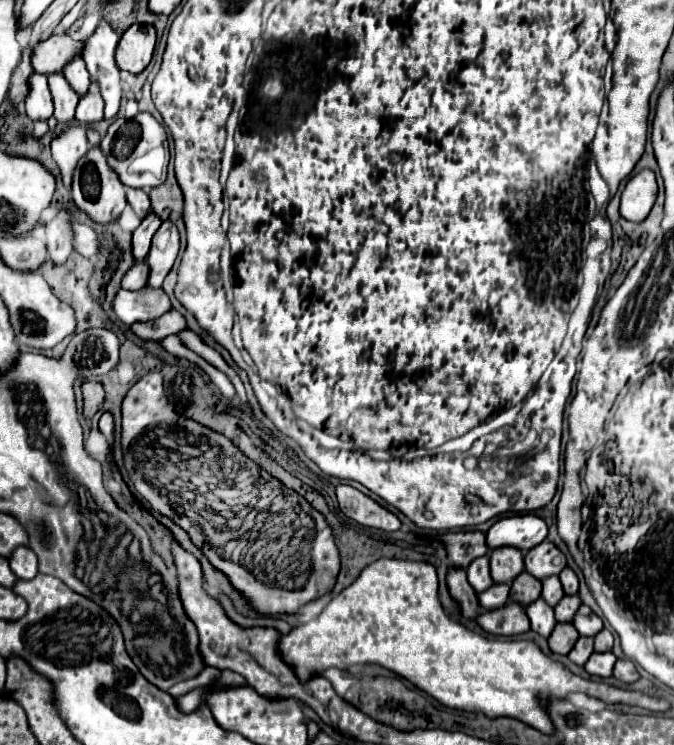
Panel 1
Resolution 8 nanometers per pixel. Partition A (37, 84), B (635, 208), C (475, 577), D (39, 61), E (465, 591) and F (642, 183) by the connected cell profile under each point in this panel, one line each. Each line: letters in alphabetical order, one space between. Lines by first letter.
A
B F
C
D
E

